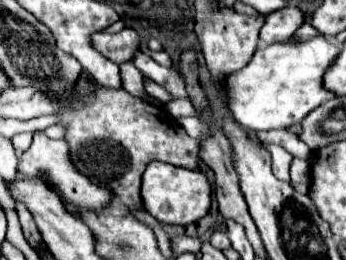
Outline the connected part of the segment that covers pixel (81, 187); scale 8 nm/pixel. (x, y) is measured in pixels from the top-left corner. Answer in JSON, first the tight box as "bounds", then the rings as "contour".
{"bounds":[18,133,110,211],"contour":[[[36,133],[34,141],[30,145],[30,149],[20,157],[20,165],[18,169],[26,175],[40,175],[42,171],[52,179],[52,183],[64,193],[66,199],[70,199],[74,205],[78,205],[80,209],[88,211],[88,209],[96,209],[102,207],[106,203],[106,199],[110,199],[110,191],[108,189],[100,189],[98,185],[92,185],[86,177],[82,177],[74,165],[70,165],[68,159],[68,145],[64,141],[54,141],[48,139],[44,133]]]}

